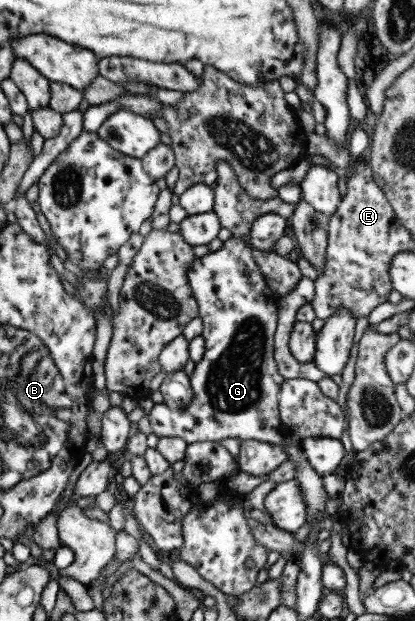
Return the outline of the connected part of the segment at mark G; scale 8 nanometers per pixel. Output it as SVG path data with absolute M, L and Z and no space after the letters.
M232 236L222 242L219 250L194 258L186 271L186 278L192 296L197 302L198 317L202 322L200 336L203 338L204 352L189 375L192 400L183 409L170 408L163 402L154 403L145 414L151 432L158 437L178 437L184 439L187 444L237 438L279 446L284 451L286 459L296 465L293 479L301 488L302 498L305 500L305 523L321 520L325 515L325 491L321 476L308 466L299 441L283 429L277 409L277 394L283 381L273 359L273 335L278 320L276 304L279 296L266 286L264 276L254 263L247 240Z

